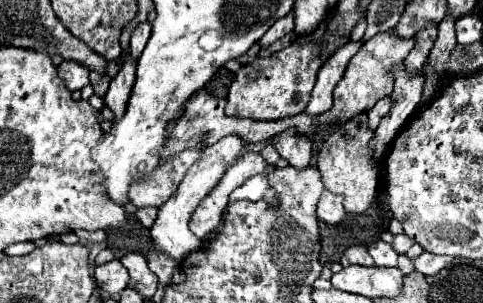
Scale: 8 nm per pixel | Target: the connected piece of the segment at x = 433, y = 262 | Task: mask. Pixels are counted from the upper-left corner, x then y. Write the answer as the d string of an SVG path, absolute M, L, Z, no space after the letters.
M422 252L416 260L414 260L414 268L418 272L422 272L424 276L432 276L432 274L438 274L440 270L444 268L450 268L454 264L454 258L450 256L434 256L430 252Z

